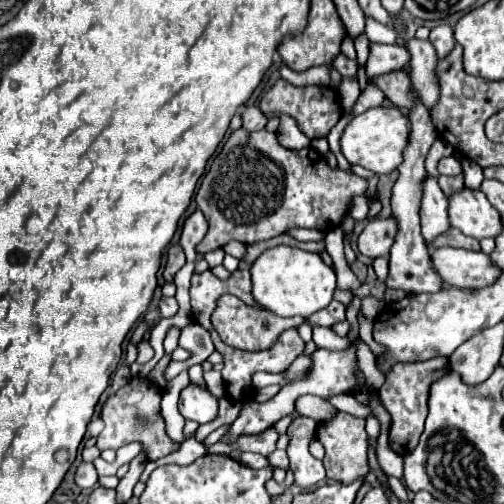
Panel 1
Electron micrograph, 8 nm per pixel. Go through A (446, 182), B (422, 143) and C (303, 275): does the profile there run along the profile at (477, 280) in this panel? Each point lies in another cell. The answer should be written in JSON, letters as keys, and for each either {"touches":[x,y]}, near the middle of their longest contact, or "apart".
{"A":"apart","B":{"touches":[435,267]},"C":"apart"}

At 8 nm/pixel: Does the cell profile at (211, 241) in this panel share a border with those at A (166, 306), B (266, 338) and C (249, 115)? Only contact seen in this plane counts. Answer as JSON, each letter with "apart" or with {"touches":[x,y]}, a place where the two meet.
{"A":"apart","B":"apart","C":{"touches":[252,130]}}

